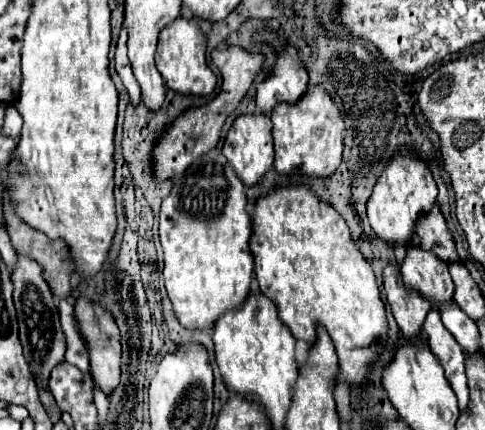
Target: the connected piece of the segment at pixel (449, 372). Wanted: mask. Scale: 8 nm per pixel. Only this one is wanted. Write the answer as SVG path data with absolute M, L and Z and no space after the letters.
M431 309L425 319L425 333L431 353L439 359L441 367L445 369L445 377L451 383L457 399L459 399L459 411L465 411L469 405L469 387L467 387L467 375L465 375L465 357L463 349L459 349L459 343L441 323L439 311Z

